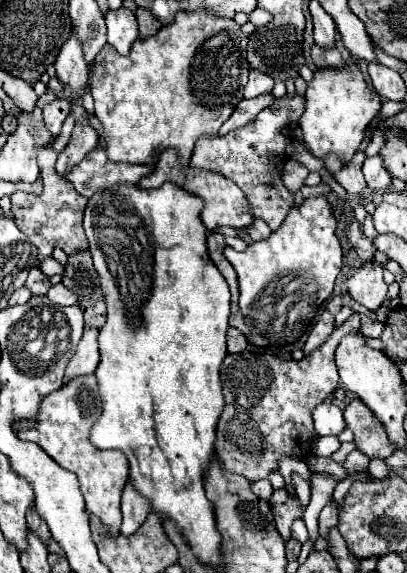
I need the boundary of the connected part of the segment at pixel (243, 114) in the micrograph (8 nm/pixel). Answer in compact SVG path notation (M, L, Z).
M269 92L269 94L263 94L263 96L257 96L257 98L251 98L251 100L241 100L237 106L235 106L235 112L231 114L231 118L221 126L219 134L227 134L235 128L241 128L245 124L249 124L251 120L255 120L255 116L265 108L269 106L271 102L275 100L275 96Z

